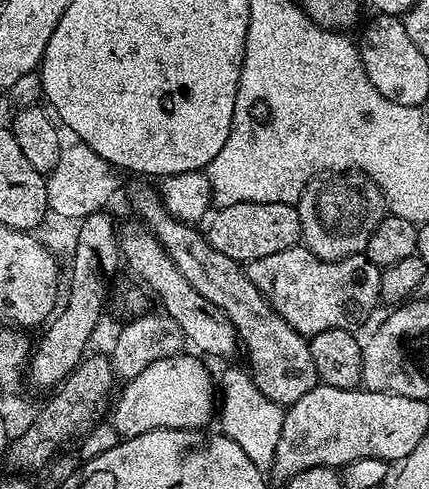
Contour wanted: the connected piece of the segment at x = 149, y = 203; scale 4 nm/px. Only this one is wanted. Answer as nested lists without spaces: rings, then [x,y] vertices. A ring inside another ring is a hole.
[[[155,186],[134,188],[132,207],[140,214],[137,215],[139,222],[143,223],[166,249],[166,253],[174,261],[178,273],[182,273],[182,277],[186,277],[186,281],[190,281],[190,285],[194,285],[194,289],[198,289],[198,293],[202,293],[202,297],[206,297],[206,301],[210,301],[234,325],[239,346],[242,351],[248,354],[246,367],[252,376],[254,385],[258,385],[258,389],[262,389],[262,393],[266,393],[266,397],[270,397],[270,401],[274,401],[287,409],[292,406],[294,401],[298,401],[298,397],[306,397],[306,393],[310,393],[310,389],[317,387],[316,366],[314,365],[314,357],[308,348],[308,339],[298,334],[268,304],[266,296],[257,289],[254,281],[250,281],[247,270],[241,264],[226,257],[226,253],[218,253],[218,249],[214,249],[210,245],[207,234],[199,226],[186,223],[172,216],[167,211],[167,207],[160,197],[160,192]]]

